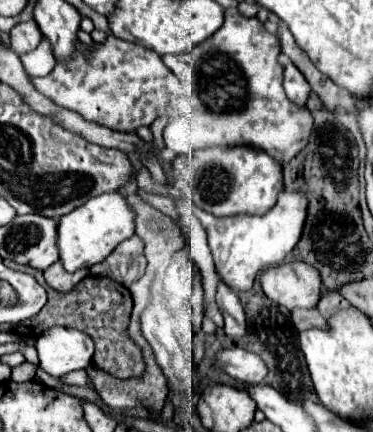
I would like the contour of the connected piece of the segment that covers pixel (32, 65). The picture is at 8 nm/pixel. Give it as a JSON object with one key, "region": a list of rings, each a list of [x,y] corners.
{"region":[[[42,40],[40,46],[24,56],[20,56],[26,72],[34,78],[38,76],[46,76],[46,72],[50,72],[50,68],[54,68],[56,64],[56,58],[52,56],[52,48],[48,44],[48,40]]]}

